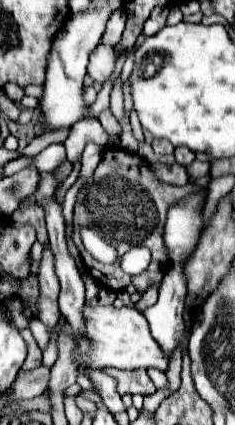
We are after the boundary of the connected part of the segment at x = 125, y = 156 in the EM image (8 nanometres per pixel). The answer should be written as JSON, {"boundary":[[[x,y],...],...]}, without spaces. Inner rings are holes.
{"boundary":[[[108,146],[104,150],[102,160],[96,166],[94,174],[82,184],[82,188],[78,192],[78,202],[76,202],[76,208],[74,208],[72,240],[78,246],[88,272],[102,286],[108,286],[112,290],[124,290],[128,284],[134,284],[136,290],[142,294],[142,292],[146,292],[148,286],[158,284],[162,280],[162,274],[164,274],[164,268],[166,268],[166,250],[164,250],[164,242],[162,242],[166,212],[168,212],[170,204],[178,202],[186,194],[198,192],[198,190],[202,190],[202,188],[198,188],[192,180],[182,188],[174,188],[172,184],[166,184],[166,182],[158,180],[154,176],[152,164],[148,164],[138,154],[126,152],[122,148]],[[80,228],[94,228],[98,234],[104,236],[104,240],[108,244],[112,244],[118,250],[118,256],[132,246],[146,246],[146,248],[152,250],[152,264],[148,266],[146,272],[142,272],[140,276],[134,276],[134,278],[122,274],[120,268],[118,268],[118,262],[100,264],[92,258],[92,254],[88,254],[88,250],[84,250],[82,240],[80,240]]]}

